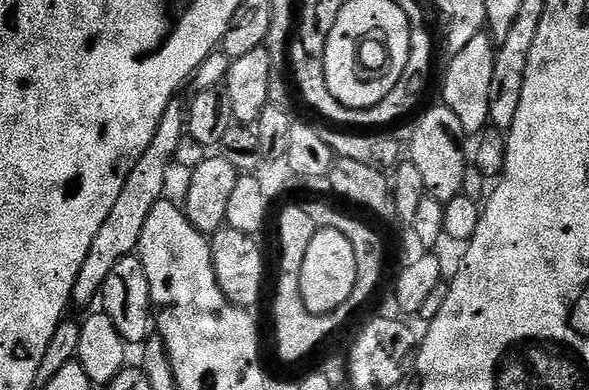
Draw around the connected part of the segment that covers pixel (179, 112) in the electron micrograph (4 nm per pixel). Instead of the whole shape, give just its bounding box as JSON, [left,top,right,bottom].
[71,101,186,306]

